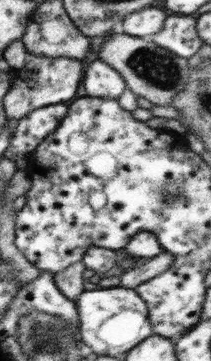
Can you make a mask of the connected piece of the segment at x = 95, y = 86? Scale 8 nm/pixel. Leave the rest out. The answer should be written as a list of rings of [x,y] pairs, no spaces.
[[[96,59],[84,71],[81,87],[81,94],[88,97],[118,99],[127,85],[117,68],[103,60]]]

